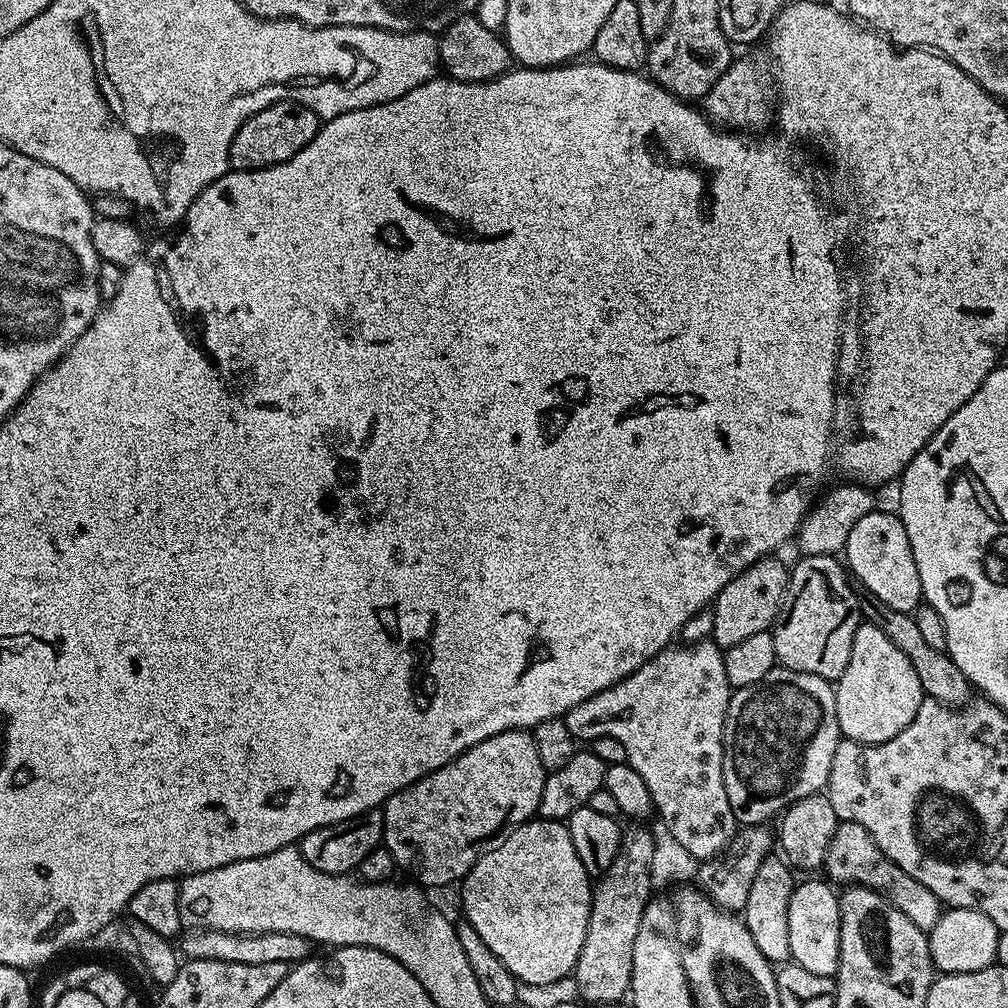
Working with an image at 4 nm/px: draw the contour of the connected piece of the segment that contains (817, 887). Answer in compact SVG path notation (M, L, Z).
M821 880L797 883L792 889L790 954L792 960L802 966L802 970L810 970L810 974L835 977L840 965L840 897L831 883Z

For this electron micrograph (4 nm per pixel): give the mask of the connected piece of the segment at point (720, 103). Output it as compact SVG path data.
M737 55L732 65L710 86L702 101L702 111L713 124L745 134L760 134L774 120L774 101L778 92L774 87L774 76L767 67L763 68L752 56Z

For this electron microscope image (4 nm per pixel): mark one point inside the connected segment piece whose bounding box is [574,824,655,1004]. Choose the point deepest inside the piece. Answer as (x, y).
(603, 973)

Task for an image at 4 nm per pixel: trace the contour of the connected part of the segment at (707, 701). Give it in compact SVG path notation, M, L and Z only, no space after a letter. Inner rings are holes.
M711 638L699 640L697 644L684 644L679 646L680 648L676 647L663 648L653 660L646 661L641 668L634 670L634 674L630 674L625 680L619 680L614 686L578 702L578 706L574 706L562 719L577 742L584 742L584 740L591 742L605 736L606 738L618 738L618 742L622 742L622 746L626 746L628 764L634 770L638 770L642 782L646 782L646 790L650 790L652 795L655 815L657 817L660 815L661 822L665 824L663 827L666 832L676 838L682 846L686 846L686 850L694 856L696 861L703 862L719 857L738 831L738 821L734 810L730 810L730 798L726 798L726 786L724 785L724 723L728 713L728 703L734 690L728 685L726 678L724 652Z

